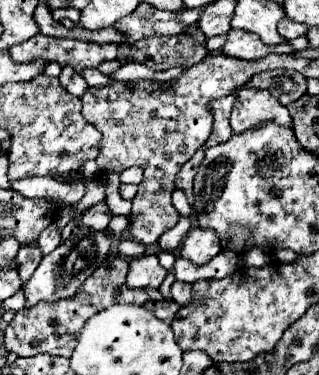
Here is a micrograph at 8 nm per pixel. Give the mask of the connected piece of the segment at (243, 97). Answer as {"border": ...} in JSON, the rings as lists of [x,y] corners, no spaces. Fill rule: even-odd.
{"border":[[[248,88],[240,90],[230,118],[232,132],[238,134],[268,122],[292,126],[286,106],[282,106],[268,90],[248,90]]]}

